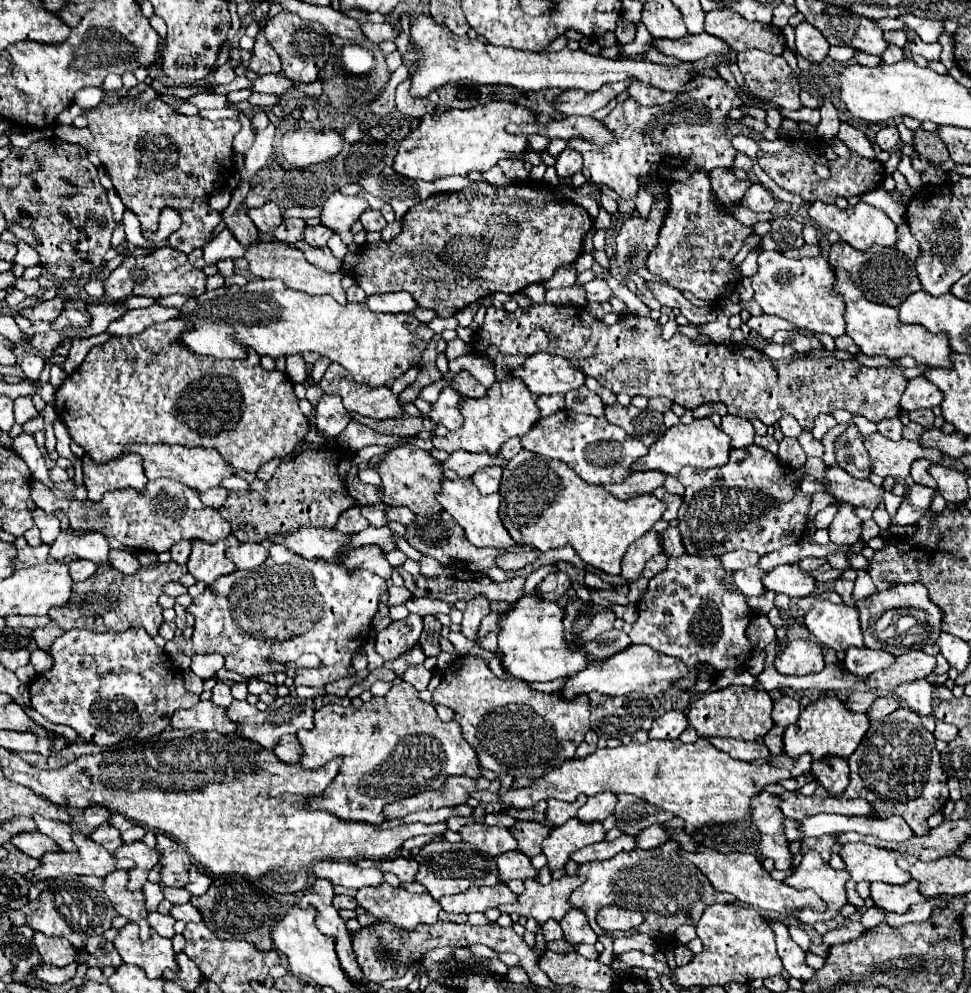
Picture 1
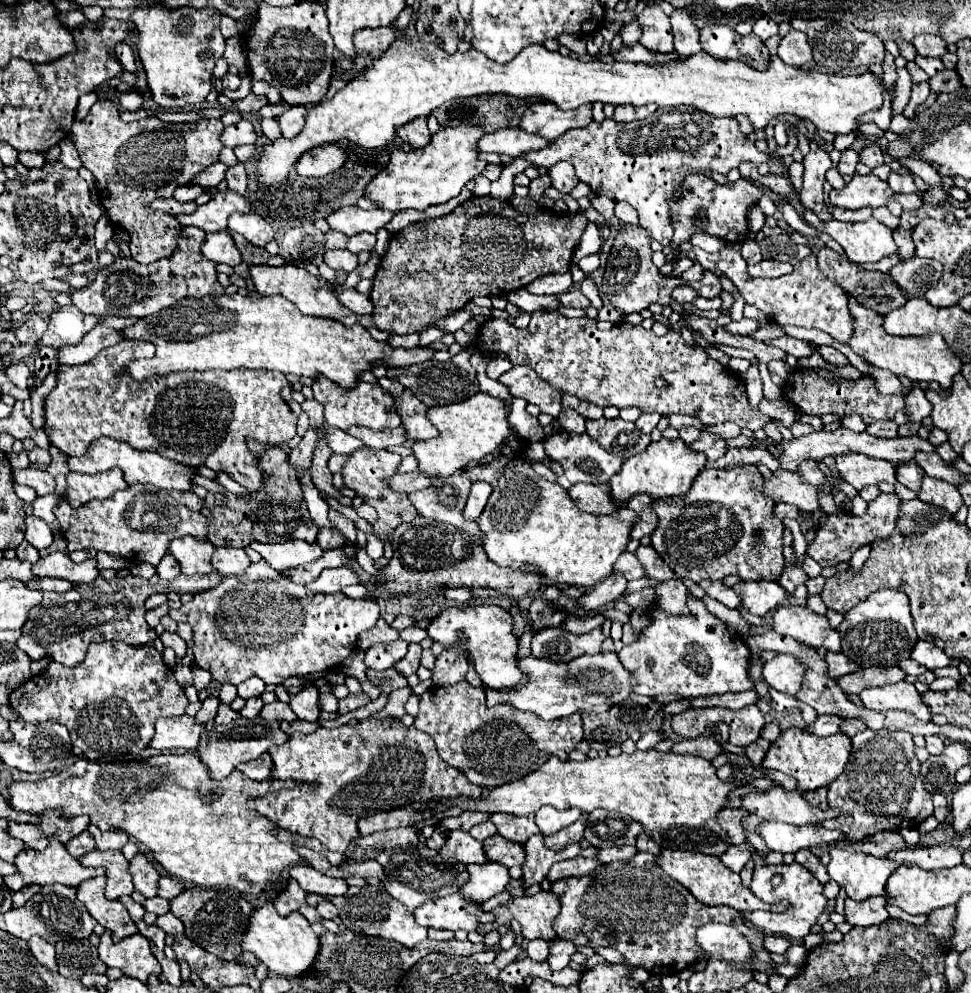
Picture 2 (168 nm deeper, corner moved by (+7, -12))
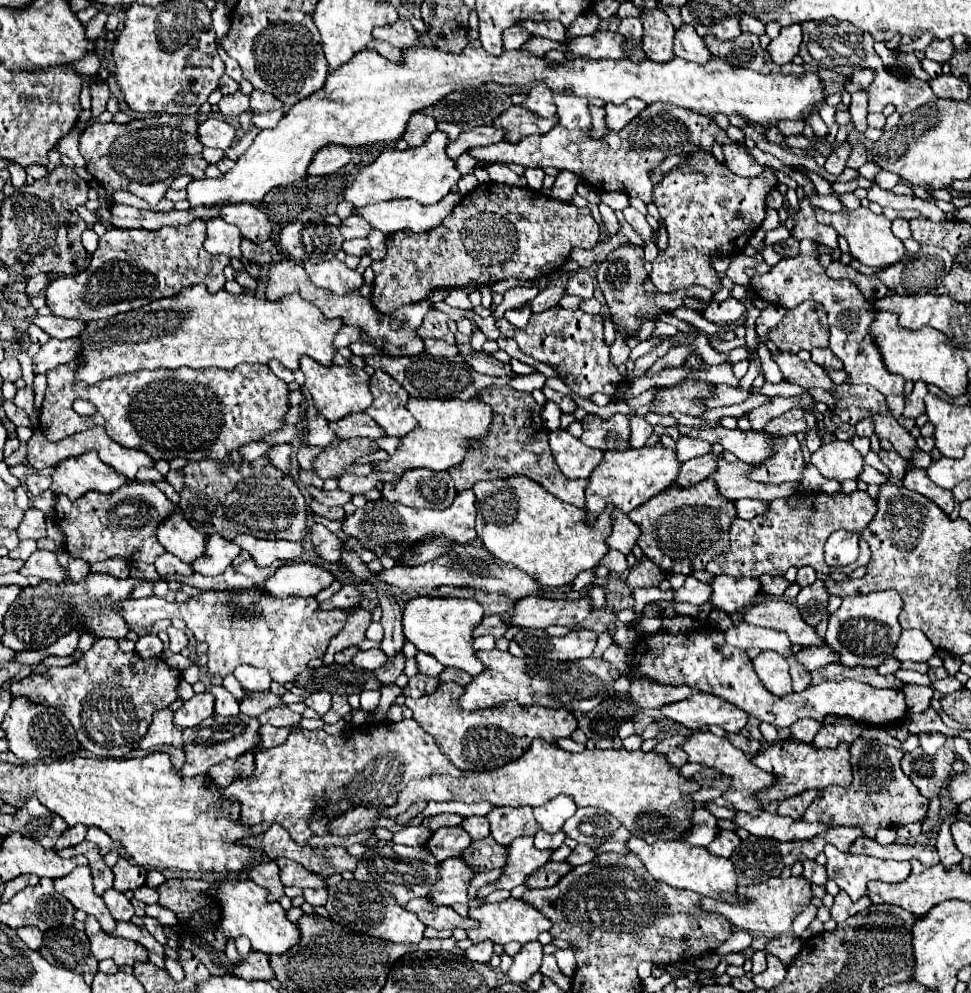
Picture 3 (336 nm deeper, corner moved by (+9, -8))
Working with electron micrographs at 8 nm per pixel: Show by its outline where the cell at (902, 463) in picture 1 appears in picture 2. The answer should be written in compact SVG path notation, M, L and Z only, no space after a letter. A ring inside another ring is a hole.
M845 453L835 457L835 467L841 473L841 477L853 485L857 491L861 491L865 485L875 483L897 483L895 479L895 463L881 461L867 457L863 453Z

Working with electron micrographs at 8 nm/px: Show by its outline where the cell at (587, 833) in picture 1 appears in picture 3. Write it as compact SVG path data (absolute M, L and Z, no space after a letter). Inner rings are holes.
M533 837L527 839L515 839L515 843L509 845L509 859L505 865L505 873L499 877L499 881L493 883L495 889L513 889L521 883L525 883L539 867L543 867L551 859L553 851L541 851L533 845Z

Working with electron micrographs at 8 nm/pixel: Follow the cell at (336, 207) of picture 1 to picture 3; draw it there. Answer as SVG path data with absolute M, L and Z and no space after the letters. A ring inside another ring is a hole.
M449 193L435 205L421 205L411 199L399 199L399 201L383 201L383 203L367 205L355 209L353 213L365 219L367 223L371 223L373 229L383 231L385 235L399 229L421 233L439 225L459 201L461 201L459 193Z

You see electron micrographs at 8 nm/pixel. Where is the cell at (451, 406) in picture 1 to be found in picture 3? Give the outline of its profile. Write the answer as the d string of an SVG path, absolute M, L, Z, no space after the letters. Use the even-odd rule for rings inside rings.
M375 371L371 379L371 393L375 399L365 413L371 415L385 429L387 435L403 437L415 427L419 427L419 423L407 409L409 393L399 387L399 383L391 379L391 375Z

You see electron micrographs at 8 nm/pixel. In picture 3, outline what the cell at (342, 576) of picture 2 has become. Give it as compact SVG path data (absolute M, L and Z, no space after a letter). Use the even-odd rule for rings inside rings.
M291 563L279 567L277 573L267 583L261 583L257 587L267 589L275 597L285 597L285 595L313 597L325 587L329 587L333 581L335 575L327 567L313 565L313 563Z

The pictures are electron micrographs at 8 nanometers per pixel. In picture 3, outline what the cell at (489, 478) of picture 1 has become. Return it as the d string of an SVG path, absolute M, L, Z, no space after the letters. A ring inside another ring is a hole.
M473 489L461 491L453 505L439 511L439 509L415 509L415 507L405 507L399 503L389 503L385 499L379 501L369 501L363 509L357 509L353 515L345 517L343 529L347 535L357 537L367 549L375 551L377 555L389 553L393 559L401 555L405 547L409 547L415 541L425 541L425 537L433 535L443 535L447 539L453 539L457 543L467 543L475 539L475 493Z

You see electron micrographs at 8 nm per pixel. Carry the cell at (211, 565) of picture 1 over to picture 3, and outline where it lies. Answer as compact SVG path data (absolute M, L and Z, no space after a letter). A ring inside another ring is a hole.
M181 513L171 515L167 523L159 525L157 539L165 547L165 551L173 553L189 565L203 557L207 545L207 537L199 533L195 527L191 527L191 523Z

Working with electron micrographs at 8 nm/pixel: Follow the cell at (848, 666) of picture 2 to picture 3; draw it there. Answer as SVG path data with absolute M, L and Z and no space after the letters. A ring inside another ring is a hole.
M829 645L807 647L807 649L799 651L797 655L799 655L799 663L803 663L807 667L807 671L815 671L829 663L839 663L839 653L833 651Z

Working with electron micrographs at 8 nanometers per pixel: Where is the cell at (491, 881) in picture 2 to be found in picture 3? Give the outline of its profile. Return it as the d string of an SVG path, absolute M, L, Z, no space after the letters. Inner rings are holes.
M445 859L441 863L441 879L433 887L429 899L439 905L469 903L469 885L479 871L463 863L463 859Z

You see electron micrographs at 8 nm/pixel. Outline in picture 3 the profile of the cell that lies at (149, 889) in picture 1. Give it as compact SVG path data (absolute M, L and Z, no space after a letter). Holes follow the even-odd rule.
M109 889L103 893L103 901L107 903L111 915L117 919L117 921L131 921L131 917L135 915L133 911L133 905L129 903L129 899L117 891L117 889Z

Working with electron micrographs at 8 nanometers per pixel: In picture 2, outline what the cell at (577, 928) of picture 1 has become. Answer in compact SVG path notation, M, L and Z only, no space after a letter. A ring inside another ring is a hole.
M555 939L555 941L551 943L551 953L549 953L547 963L549 963L549 967L551 967L553 971L561 971L563 967L569 965L573 953L575 953L575 945L573 945L573 943L563 941L563 939Z

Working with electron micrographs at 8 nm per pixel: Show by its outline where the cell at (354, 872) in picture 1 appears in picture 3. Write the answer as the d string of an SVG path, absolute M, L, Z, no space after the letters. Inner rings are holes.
M279 859L277 865L281 869L283 885L293 885L293 887L301 887L301 889L305 889L305 887L311 887L311 889L327 887L323 875L305 869L301 863L295 863L291 859Z

